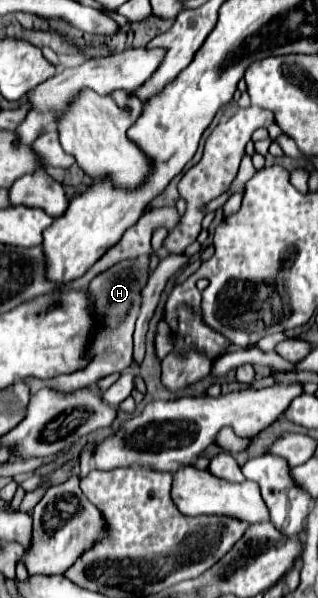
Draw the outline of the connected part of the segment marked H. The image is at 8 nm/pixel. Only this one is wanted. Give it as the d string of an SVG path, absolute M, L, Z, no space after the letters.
M144 255L140 259L126 259L124 263L116 263L114 267L110 267L108 271L96 275L90 285L88 285L88 295L90 295L90 307L88 311L92 313L96 327L94 333L90 335L90 343L88 343L88 365L68 373L68 375L58 375L52 379L24 379L24 383L28 383L30 393L34 395L36 391L40 391L40 387L48 387L52 391L58 393L72 393L76 389L84 389L90 387L92 383L96 383L98 379L112 375L112 373L120 373L124 371L130 363L132 363L132 333L134 333L134 323L138 319L140 313L140 301L142 301L142 291L148 283L152 275L150 269L150 257Z

